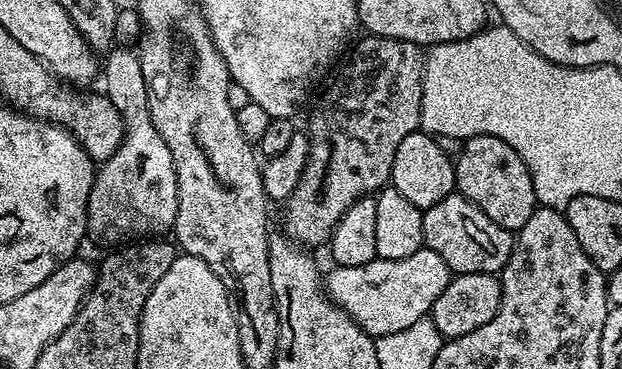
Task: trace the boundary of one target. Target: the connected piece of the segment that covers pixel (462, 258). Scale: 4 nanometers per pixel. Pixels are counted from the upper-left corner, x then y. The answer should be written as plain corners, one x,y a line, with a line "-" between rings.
453,191
442,203
423,210
422,231
424,245
430,251
438,251
453,274
458,273
494,273
500,270
510,259
513,230
498,227
490,215
486,215
474,203
467,201
459,191

